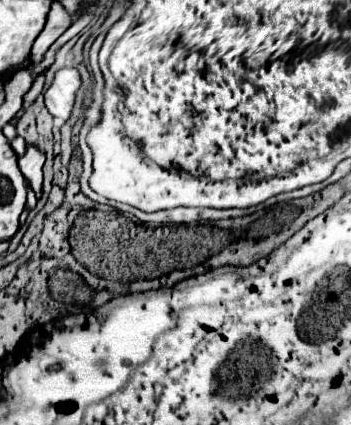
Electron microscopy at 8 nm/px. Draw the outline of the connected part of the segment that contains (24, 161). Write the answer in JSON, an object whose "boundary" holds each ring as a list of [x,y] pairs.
{"boundary":[[[28,145],[28,151],[24,157],[20,157],[20,171],[26,177],[30,189],[36,193],[36,197],[42,197],[42,167],[44,167],[44,153],[36,147]]]}

